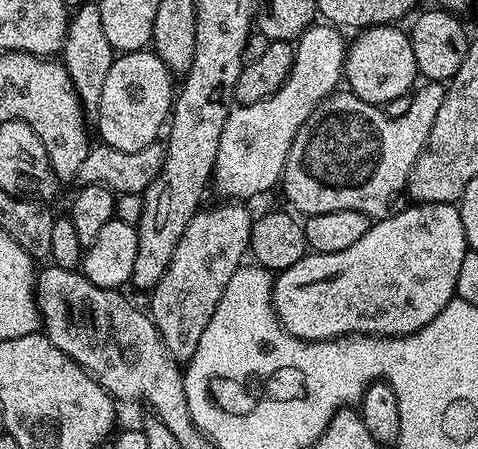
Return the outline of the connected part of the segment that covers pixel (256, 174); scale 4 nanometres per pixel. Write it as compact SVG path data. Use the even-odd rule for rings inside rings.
M314 24L301 33L293 52L293 67L287 80L267 100L259 100L246 106L234 105L227 116L227 124L223 124L223 132L219 136L219 152L213 165L212 185L229 200L250 200L256 194L265 194L273 185L282 181L287 154L291 152L291 144L303 123L313 115L317 105L342 85L345 73L345 52L347 38L344 38L338 27L330 24Z

